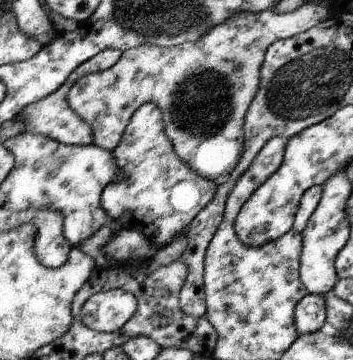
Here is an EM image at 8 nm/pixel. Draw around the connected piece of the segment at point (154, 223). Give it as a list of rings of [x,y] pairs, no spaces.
[[[144,103],[136,109],[123,132],[121,144],[112,153],[117,158],[118,169],[122,171],[124,179],[114,181],[109,186],[104,197],[105,212],[113,220],[119,221],[122,227],[145,233],[150,242],[164,249],[180,235],[180,231],[188,230],[198,213],[214,199],[218,182],[198,175],[178,157],[166,135],[162,111],[155,103]]]

